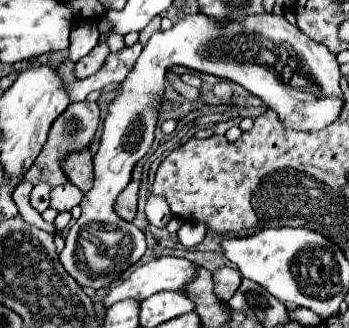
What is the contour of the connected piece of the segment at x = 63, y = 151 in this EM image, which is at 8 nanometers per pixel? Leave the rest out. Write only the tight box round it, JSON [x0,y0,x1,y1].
[20,102,100,188]

